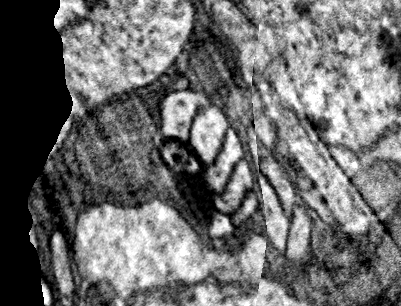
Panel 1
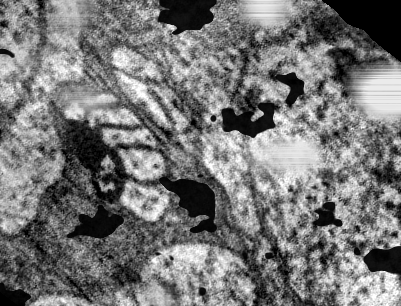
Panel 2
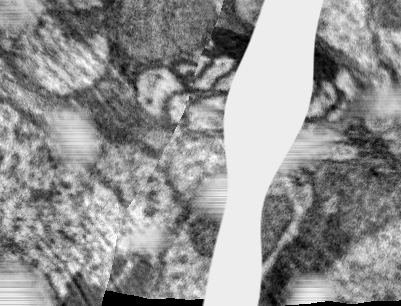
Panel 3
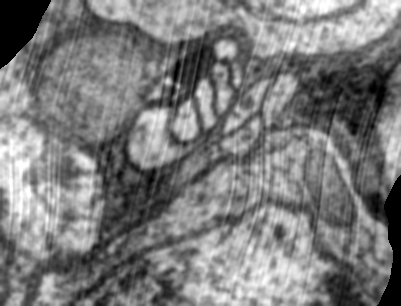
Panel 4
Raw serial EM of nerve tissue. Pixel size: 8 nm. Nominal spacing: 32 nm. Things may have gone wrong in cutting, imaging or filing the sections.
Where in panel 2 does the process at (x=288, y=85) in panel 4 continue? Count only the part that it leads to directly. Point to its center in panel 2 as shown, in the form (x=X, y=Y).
(x=123, y=56)

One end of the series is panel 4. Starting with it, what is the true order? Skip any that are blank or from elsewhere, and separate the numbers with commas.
4, 3, 2, 1

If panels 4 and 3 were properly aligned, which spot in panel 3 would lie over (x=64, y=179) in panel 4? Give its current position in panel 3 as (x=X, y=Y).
(x=71, y=35)

